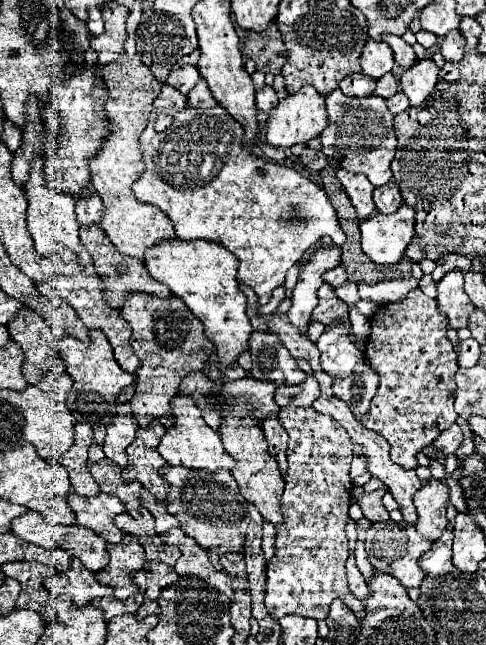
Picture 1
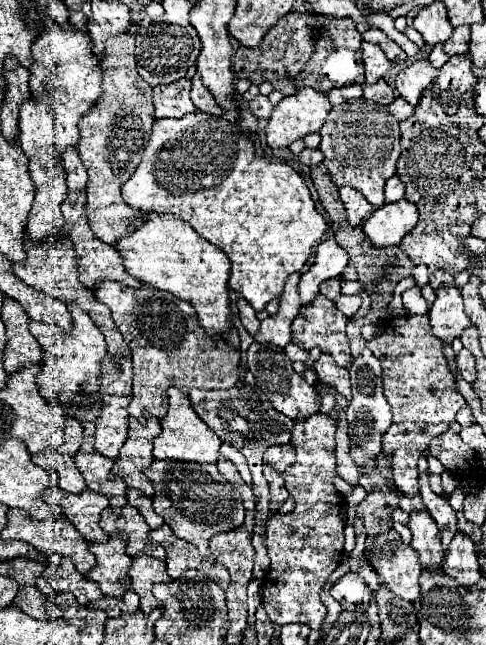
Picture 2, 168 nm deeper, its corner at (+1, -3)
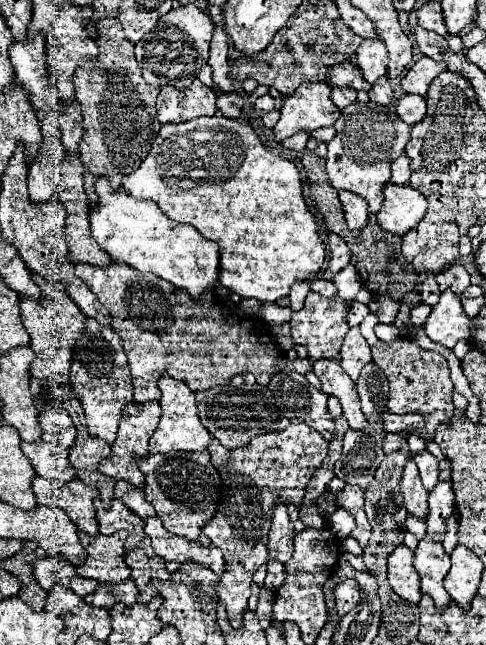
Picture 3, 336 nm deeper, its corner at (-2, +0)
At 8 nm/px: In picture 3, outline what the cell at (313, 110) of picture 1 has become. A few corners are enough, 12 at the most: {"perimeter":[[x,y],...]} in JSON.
{"perimeter":[[303,82],[287,96],[275,140],[333,126],[331,86]]}

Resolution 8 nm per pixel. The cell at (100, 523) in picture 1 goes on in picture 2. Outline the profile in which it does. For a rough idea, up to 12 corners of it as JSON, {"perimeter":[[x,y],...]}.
{"perimeter":[[46,489],[90,543],[110,539],[100,527],[108,497],[96,491]]}

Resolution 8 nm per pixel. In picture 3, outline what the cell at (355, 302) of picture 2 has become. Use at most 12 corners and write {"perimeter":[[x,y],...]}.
{"perimeter":[[353,302],[349,316],[349,326],[359,326],[369,308],[365,304]]}

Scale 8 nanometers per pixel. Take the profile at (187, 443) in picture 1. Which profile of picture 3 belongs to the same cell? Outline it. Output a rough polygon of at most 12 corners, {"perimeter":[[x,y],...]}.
{"perimeter":[[167,374],[149,452],[203,452],[195,394]]}

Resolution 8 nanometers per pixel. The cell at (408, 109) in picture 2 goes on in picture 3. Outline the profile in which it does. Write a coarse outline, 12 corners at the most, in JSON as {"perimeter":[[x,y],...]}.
{"perimeter":[[405,94],[395,112],[405,124],[421,122],[427,114],[423,96]]}

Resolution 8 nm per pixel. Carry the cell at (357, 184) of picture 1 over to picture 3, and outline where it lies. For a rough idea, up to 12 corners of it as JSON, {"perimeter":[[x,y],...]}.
{"perimeter":[[339,192],[349,230],[367,224],[367,202],[351,192]]}

